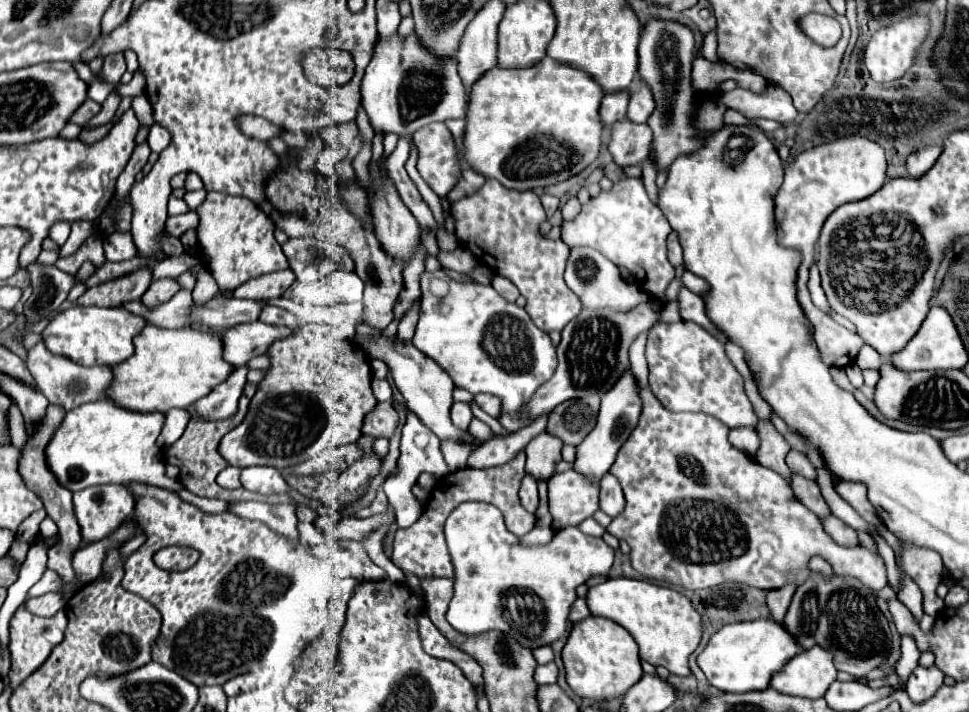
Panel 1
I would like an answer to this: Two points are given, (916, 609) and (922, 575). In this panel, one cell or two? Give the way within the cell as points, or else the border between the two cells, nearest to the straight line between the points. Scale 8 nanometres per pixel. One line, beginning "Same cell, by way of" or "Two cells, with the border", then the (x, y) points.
Two cells, with the border (902, 572), (905, 572), (918, 585), (918, 588), (922, 591), (924, 614)

